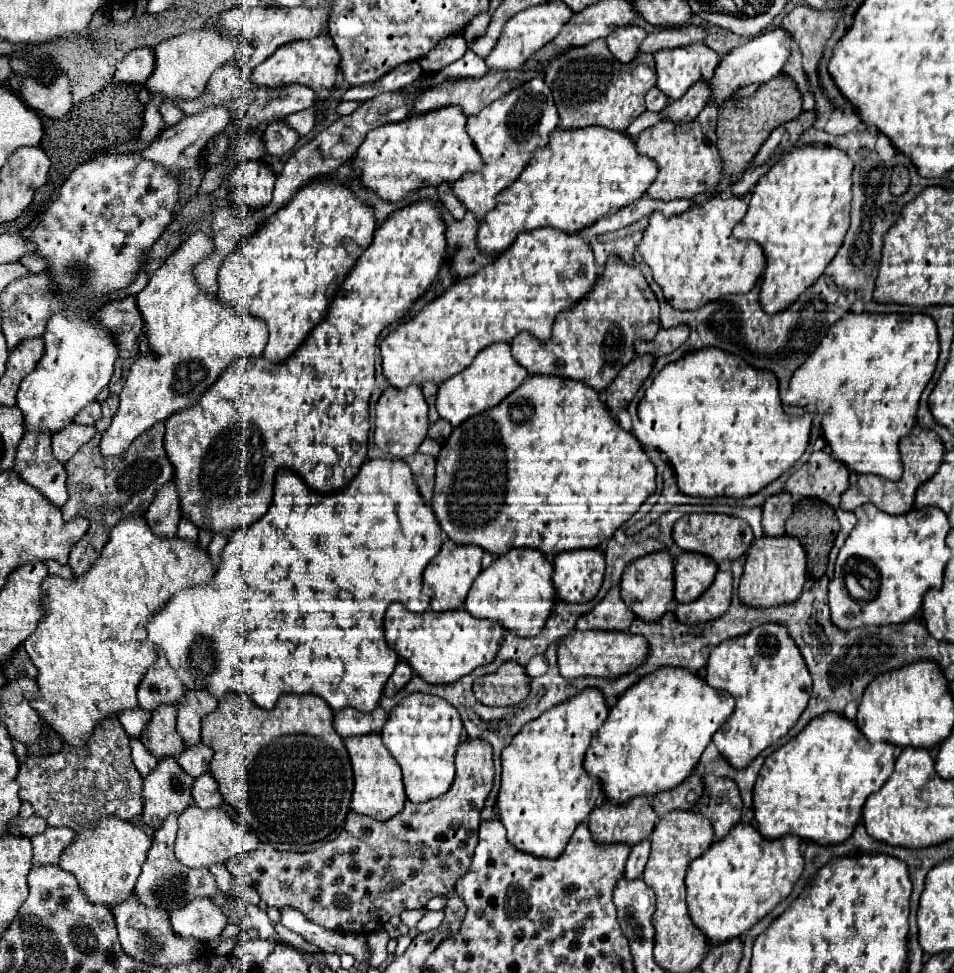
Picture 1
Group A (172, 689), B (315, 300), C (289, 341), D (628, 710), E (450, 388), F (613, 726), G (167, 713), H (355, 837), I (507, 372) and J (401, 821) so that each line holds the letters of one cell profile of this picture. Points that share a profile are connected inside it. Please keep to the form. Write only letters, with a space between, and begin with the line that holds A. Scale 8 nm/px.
A
B C
D F
E I
G
H J

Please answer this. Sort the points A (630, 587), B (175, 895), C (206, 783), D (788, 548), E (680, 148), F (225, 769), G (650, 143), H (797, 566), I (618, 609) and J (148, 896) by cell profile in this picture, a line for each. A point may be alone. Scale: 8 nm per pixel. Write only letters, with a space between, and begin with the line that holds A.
A
B J
C
D H
E G
F
I

